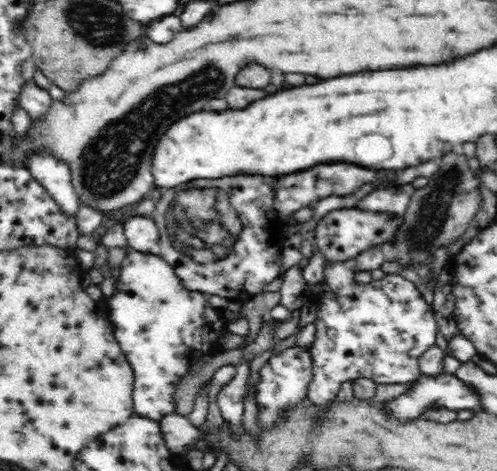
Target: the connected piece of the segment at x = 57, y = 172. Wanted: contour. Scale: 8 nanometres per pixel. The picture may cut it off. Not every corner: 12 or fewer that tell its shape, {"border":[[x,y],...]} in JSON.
{"border":[[39,149],[31,175],[63,213],[80,208],[70,184],[70,167]]}

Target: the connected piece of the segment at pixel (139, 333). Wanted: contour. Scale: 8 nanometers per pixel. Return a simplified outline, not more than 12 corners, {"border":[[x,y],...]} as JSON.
{"border":[[127,252],[108,314],[134,409],[174,386],[229,333],[160,255]]}

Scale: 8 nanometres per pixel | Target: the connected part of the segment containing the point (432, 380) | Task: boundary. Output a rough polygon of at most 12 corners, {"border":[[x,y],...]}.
{"border":[[452,374],[421,375],[386,402],[398,420],[430,408],[476,410],[478,396]]}

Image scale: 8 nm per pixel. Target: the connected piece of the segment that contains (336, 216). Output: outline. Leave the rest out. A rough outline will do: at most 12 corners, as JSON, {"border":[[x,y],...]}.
{"border":[[354,207],[327,212],[314,241],[342,262],[392,241],[400,216]]}

